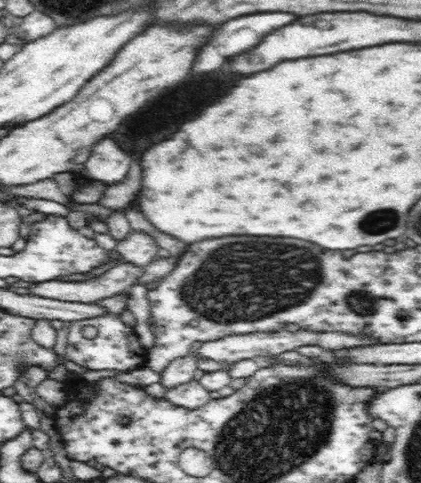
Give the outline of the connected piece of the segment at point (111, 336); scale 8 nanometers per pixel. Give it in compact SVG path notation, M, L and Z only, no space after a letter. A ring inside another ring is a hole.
M114 314L72 321L66 342L65 350L68 360L87 366L90 369L118 368L118 370L128 370L128 368L144 364L148 354L148 350L146 351L140 347L134 329L120 321L118 315ZM84 326L94 326L98 330L98 334L94 338L84 337L82 335Z

